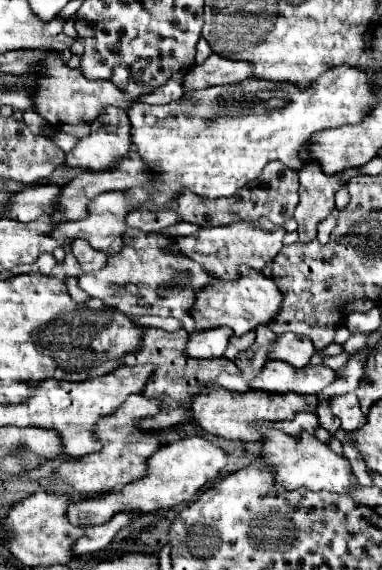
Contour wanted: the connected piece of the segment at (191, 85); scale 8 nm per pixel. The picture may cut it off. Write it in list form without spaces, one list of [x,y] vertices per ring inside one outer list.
[[[211,54],[203,64],[195,64],[187,70],[183,90],[193,92],[217,84],[237,84],[245,78],[251,78],[251,66],[247,62],[233,62]]]

